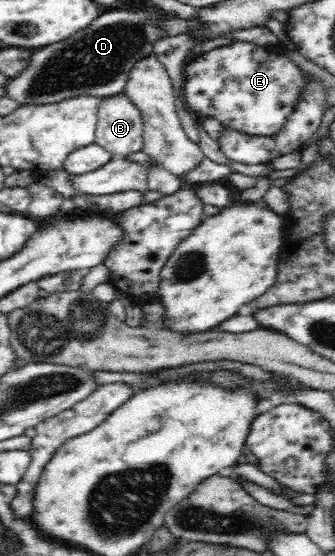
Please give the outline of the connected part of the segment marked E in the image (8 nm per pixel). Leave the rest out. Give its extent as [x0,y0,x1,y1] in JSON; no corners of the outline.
[176,41,317,137]

